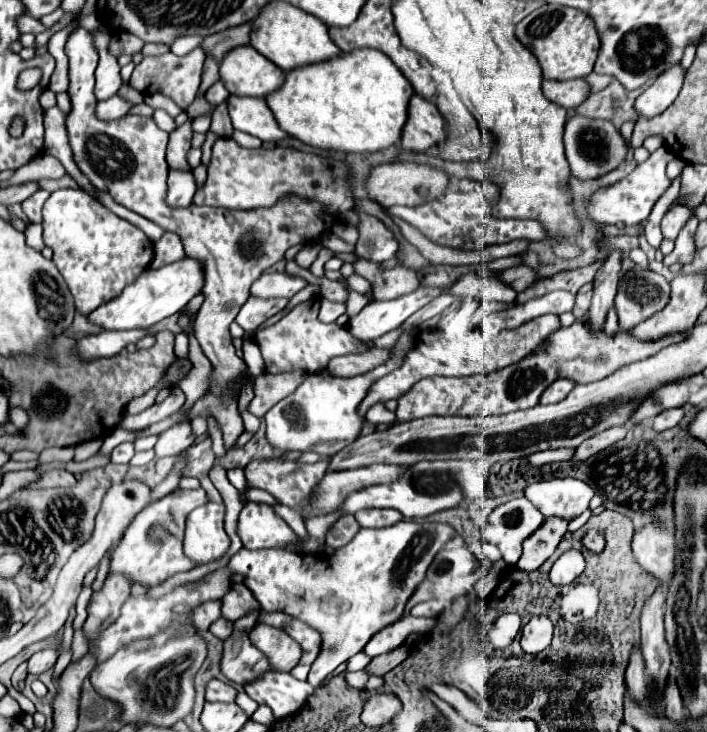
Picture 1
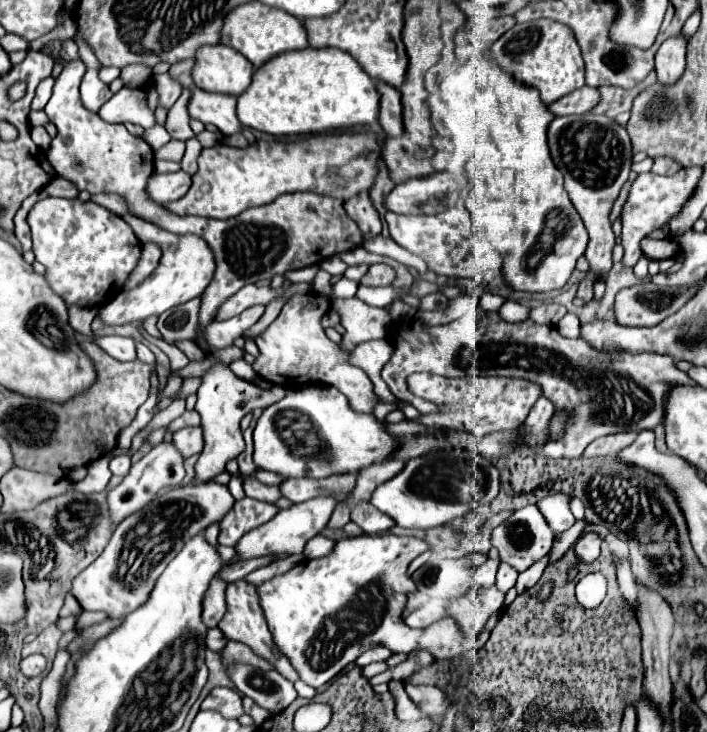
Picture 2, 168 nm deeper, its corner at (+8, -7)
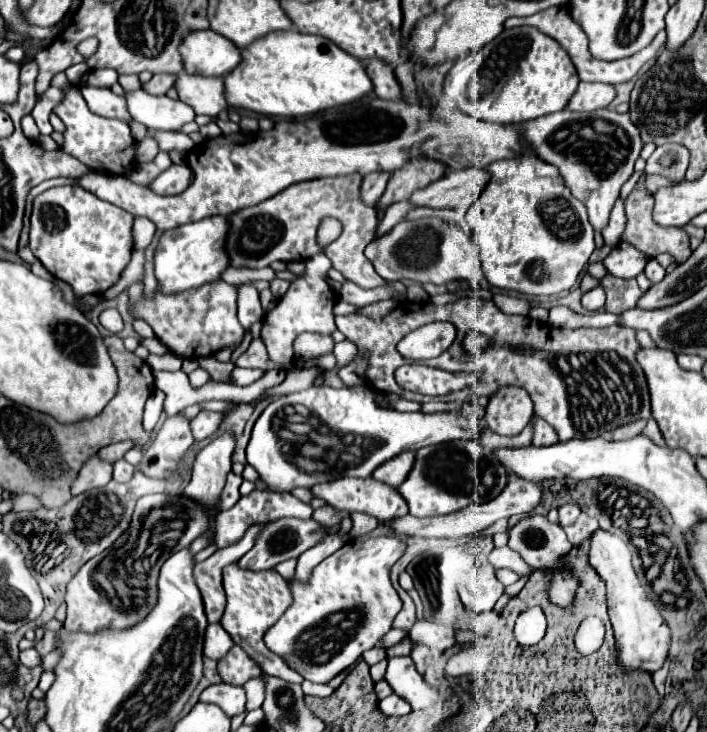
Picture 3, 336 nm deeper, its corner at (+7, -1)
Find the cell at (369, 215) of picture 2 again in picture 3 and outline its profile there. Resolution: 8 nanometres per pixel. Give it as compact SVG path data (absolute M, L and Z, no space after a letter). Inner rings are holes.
M372 172L368 176L364 176L362 184L360 184L360 200L366 204L366 206L372 206L376 208L384 188L386 188L386 182L388 182L390 174L388 172Z

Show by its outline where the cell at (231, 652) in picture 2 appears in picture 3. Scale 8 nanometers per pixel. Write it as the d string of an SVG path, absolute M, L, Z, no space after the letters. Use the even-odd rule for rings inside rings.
M232 646L230 652L222 660L218 660L218 672L222 680L232 686L242 686L254 676L262 676L258 664L254 664L254 660L238 646Z

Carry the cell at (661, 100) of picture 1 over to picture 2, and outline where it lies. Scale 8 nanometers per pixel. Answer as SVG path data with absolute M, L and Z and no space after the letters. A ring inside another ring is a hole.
M683 32L667 38L655 56L657 80L661 84L671 84L681 78L685 70L685 52L687 52L687 38Z

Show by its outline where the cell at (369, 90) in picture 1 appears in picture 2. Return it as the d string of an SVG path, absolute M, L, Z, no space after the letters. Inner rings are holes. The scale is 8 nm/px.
M305 48L291 50L289 54L279 54L265 62L265 66L255 68L253 80L243 94L237 96L237 118L243 126L273 134L313 134L333 128L349 128L355 124L371 124L377 120L379 112L379 92L375 88L377 80L369 78L357 64L357 60L337 48Z

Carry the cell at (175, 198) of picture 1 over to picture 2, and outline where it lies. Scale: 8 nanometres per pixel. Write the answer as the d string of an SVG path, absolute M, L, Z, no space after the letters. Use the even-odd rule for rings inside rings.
M183 170L173 174L153 174L147 180L147 194L155 202L173 202L187 194L191 186L191 176Z

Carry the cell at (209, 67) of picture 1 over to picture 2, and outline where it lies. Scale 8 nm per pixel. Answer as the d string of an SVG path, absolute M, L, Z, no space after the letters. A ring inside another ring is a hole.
M183 90L179 100L171 106L171 110L167 114L167 122L165 122L165 128L171 134L171 138L183 140L183 142L195 136L193 130L189 128L189 114L185 112L187 102L189 102L189 90Z

